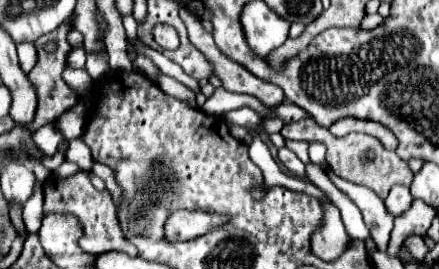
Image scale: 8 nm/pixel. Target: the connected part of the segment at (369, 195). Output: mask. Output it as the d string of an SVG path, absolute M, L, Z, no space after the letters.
M330 171L328 177L332 179L332 183L340 191L344 191L352 199L359 209L362 209L364 223L370 229L370 235L372 235L378 251L386 253L386 245L388 245L388 239L390 239L394 215L388 213L388 209L382 203L382 199L371 189L354 183L348 183L348 181L340 179L340 177L336 177L332 171Z

